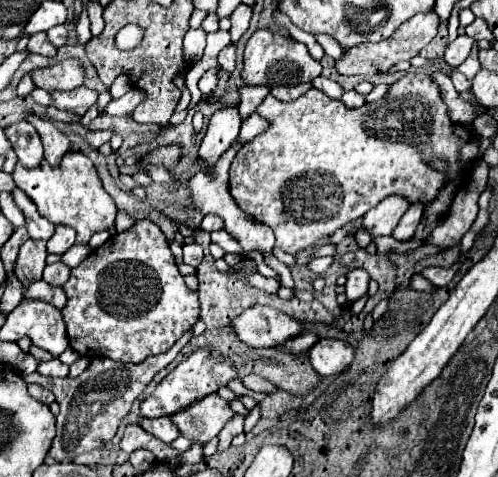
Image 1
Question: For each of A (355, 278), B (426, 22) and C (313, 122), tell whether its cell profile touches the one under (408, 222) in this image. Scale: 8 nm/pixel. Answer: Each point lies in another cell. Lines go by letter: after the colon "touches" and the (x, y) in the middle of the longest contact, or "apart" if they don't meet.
A: apart
B: apart
C: touches (418, 201)

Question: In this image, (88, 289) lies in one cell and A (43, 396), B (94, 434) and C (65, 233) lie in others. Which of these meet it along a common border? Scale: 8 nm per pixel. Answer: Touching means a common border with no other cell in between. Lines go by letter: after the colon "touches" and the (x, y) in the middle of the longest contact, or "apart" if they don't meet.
A: apart
B: touches (145, 357)
C: apart

